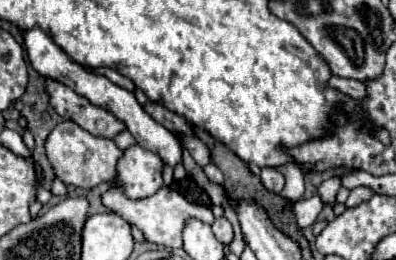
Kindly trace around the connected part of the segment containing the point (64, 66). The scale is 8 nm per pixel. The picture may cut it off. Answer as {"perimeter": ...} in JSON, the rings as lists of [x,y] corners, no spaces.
{"perimeter":[[[32,27],[32,29],[24,31],[22,33],[22,41],[24,41],[24,49],[26,49],[26,55],[28,55],[30,65],[42,77],[52,79],[52,81],[58,81],[58,83],[64,83],[66,87],[70,87],[78,95],[86,97],[90,103],[94,103],[98,107],[104,107],[110,113],[114,113],[118,119],[122,119],[126,123],[128,131],[136,137],[136,141],[138,141],[140,147],[158,153],[164,159],[164,163],[168,163],[170,167],[174,167],[176,163],[182,161],[182,147],[180,147],[178,139],[166,127],[162,127],[160,123],[154,123],[154,119],[150,119],[150,115],[146,115],[146,111],[142,109],[142,105],[136,101],[134,93],[130,93],[130,91],[118,87],[118,85],[114,85],[106,77],[102,77],[98,73],[92,73],[92,71],[84,69],[80,63],[72,61],[40,27]]]}

